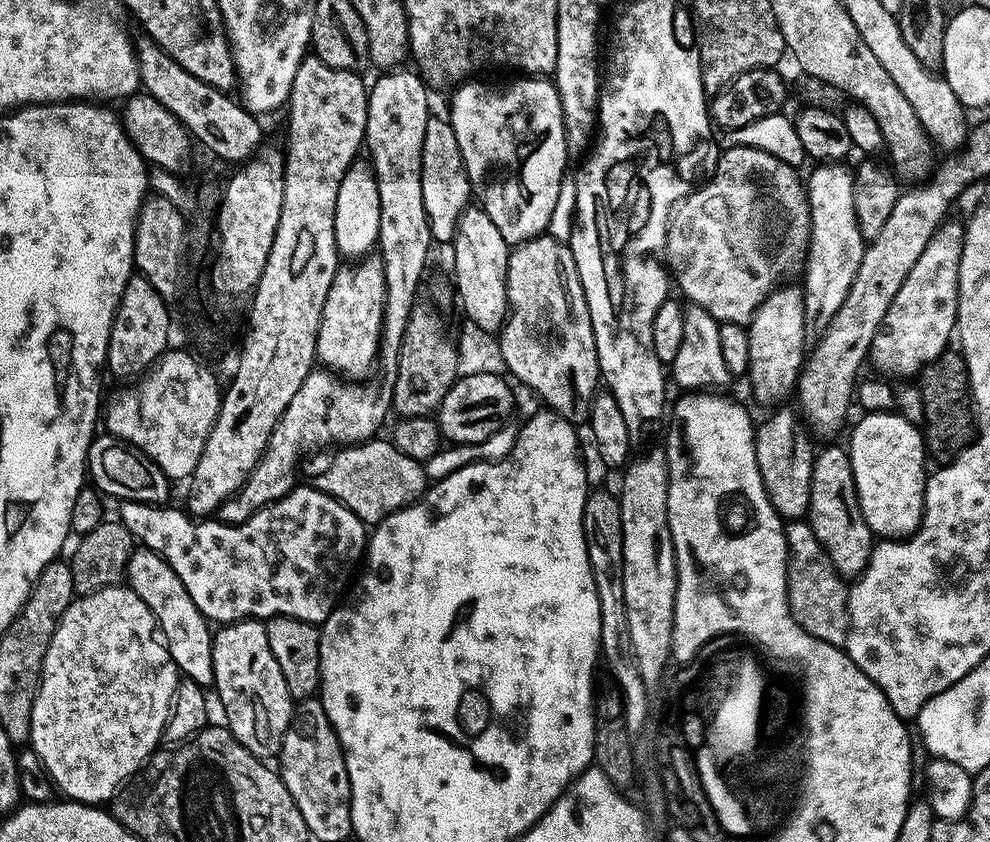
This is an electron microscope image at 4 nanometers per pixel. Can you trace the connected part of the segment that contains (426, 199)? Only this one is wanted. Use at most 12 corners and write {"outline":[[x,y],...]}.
{"outline":[[430,118],[422,202],[433,241],[455,241],[470,185],[447,119]]}

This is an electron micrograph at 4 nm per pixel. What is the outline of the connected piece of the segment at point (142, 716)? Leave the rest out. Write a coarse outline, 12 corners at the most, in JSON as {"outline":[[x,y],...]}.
{"outline":[[127,586],[73,599],[31,751],[111,801],[157,751],[178,669]]}

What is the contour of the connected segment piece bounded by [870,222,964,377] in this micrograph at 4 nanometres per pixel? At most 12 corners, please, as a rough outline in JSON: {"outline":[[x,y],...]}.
{"outline":[[941,223],[872,342],[900,376],[949,347],[964,228]]}

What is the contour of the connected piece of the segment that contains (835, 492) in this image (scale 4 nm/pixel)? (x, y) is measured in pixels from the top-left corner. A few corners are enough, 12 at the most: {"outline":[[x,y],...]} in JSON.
{"outline":[[845,449],[815,453],[806,520],[830,562],[859,577],[874,534]]}

